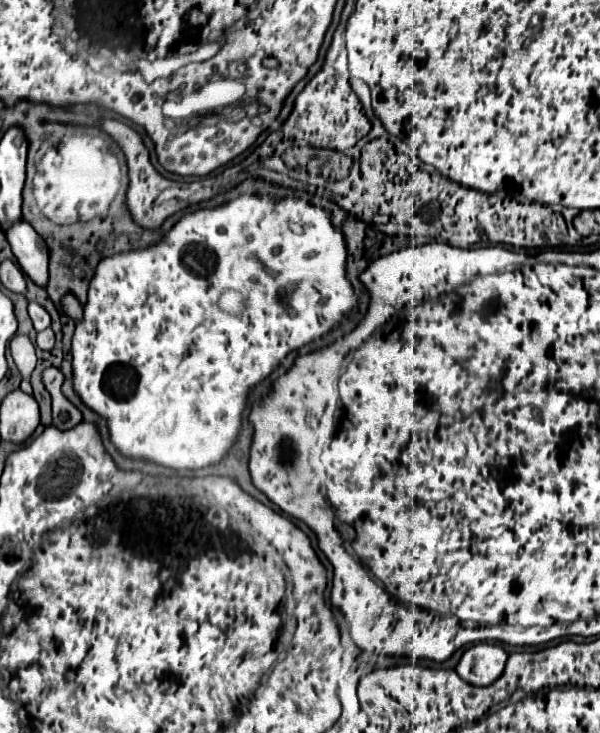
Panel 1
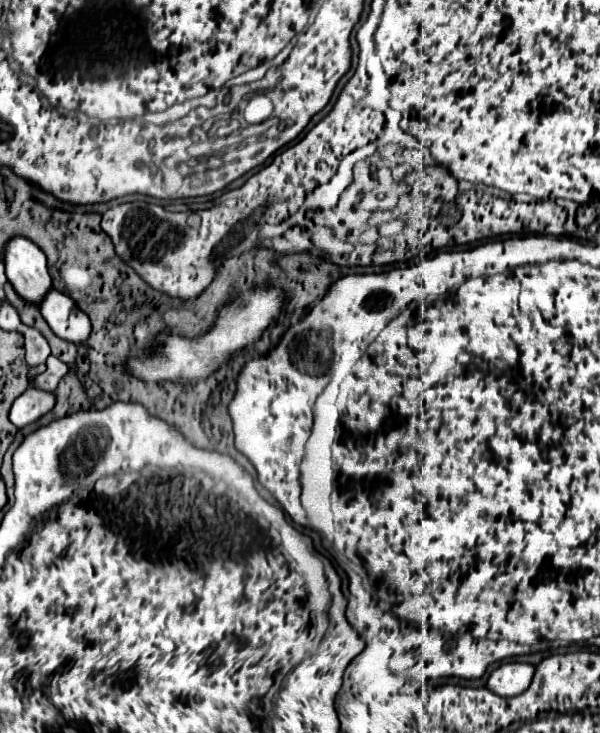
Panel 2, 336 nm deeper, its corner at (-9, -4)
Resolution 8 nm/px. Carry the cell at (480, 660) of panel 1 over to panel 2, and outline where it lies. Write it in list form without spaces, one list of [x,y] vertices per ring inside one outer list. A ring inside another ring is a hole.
[[[502,664],[496,668],[488,678],[488,690],[492,690],[498,696],[518,696],[528,690],[534,678],[534,666],[532,664]]]

